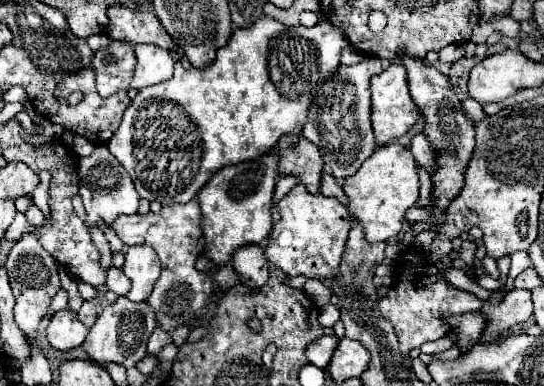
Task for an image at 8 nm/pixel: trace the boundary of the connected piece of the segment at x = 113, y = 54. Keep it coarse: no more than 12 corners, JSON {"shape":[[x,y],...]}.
{"shape":[[109,39],[95,51],[99,95],[127,91],[133,45]]}

